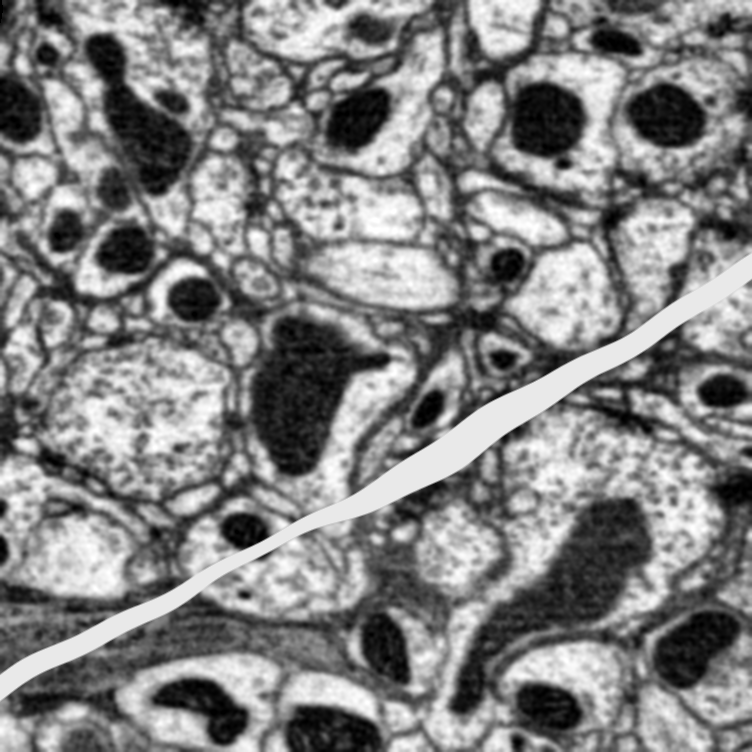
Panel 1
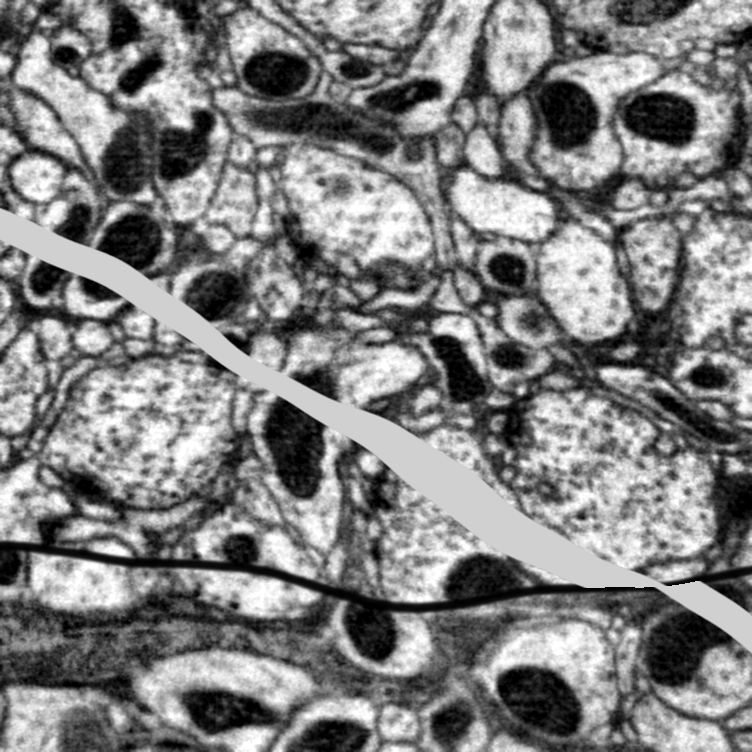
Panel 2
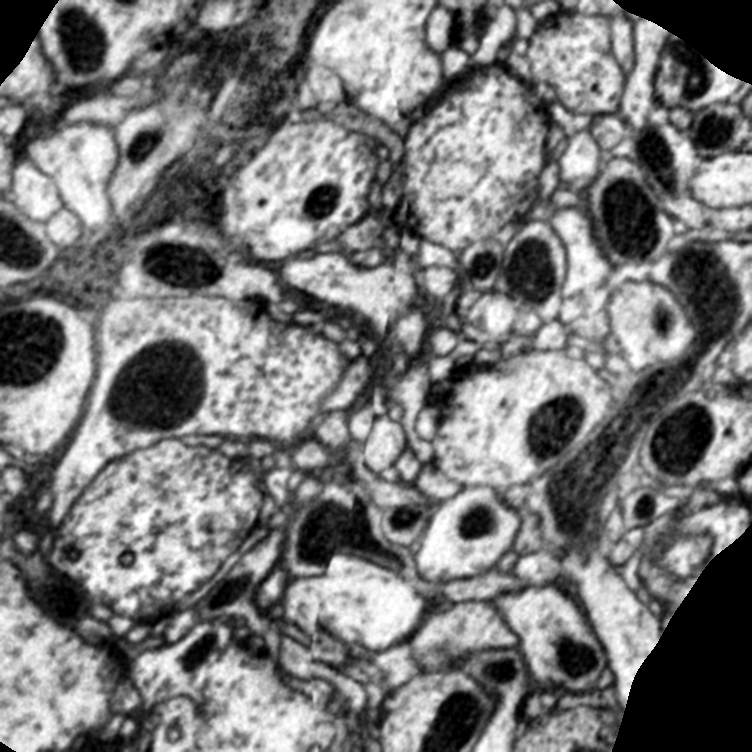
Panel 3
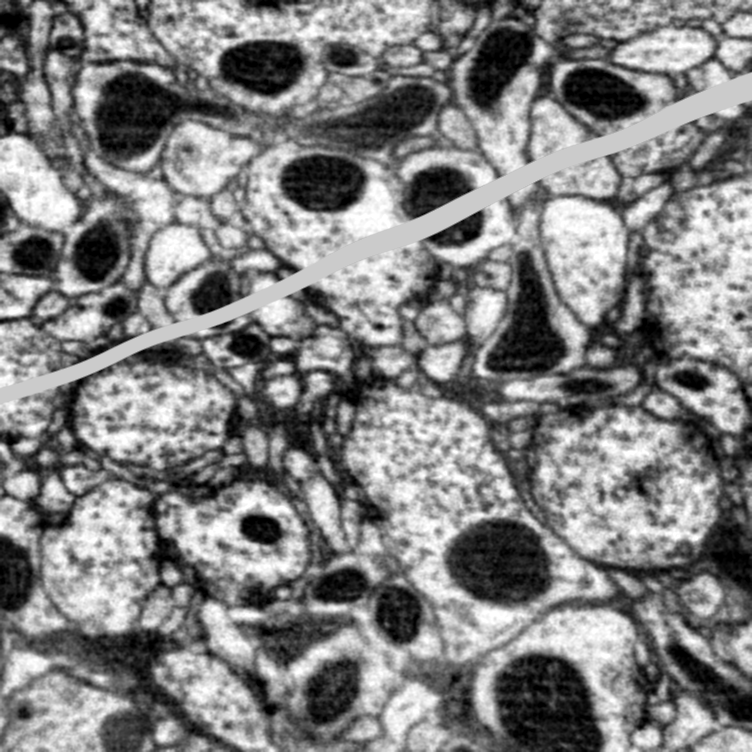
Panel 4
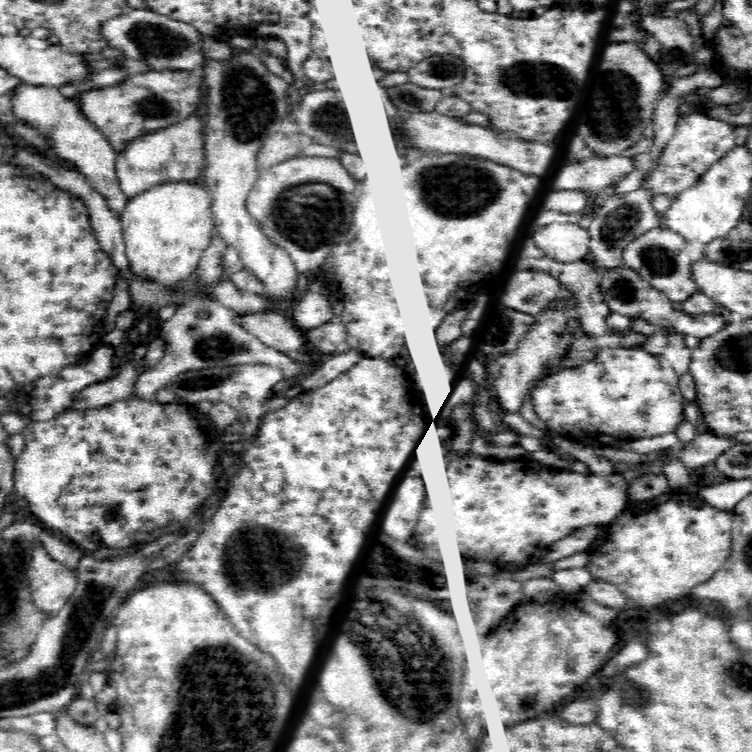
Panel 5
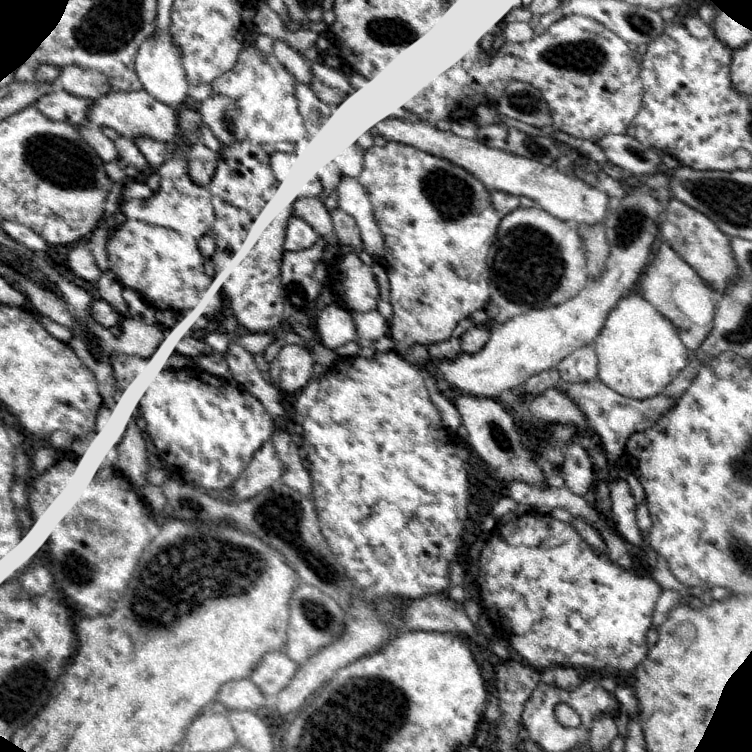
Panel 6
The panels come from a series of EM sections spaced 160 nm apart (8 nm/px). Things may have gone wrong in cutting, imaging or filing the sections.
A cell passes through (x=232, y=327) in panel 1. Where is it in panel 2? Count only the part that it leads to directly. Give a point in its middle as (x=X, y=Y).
(x=265, y=354)

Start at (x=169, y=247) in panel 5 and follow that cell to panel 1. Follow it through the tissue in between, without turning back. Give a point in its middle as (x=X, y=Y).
(x=569, y=301)

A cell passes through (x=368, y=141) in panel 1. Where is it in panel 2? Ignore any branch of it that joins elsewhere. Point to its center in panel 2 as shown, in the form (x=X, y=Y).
(x=419, y=103)

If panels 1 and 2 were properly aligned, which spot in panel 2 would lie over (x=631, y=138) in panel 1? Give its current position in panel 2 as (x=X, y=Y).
(x=640, y=144)

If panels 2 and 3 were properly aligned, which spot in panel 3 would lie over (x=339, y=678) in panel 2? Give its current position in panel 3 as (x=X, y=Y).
(x=144, y=203)

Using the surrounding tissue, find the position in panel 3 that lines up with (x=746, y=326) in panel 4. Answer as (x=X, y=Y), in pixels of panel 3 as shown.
(x=214, y=722)

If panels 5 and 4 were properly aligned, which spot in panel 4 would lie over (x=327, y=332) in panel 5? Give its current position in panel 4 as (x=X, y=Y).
(x=426, y=334)

